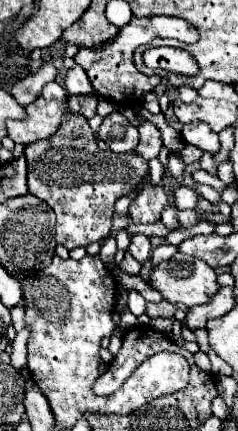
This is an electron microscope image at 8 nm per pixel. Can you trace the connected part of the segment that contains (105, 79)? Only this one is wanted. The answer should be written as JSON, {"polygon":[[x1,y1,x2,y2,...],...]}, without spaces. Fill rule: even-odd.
{"polygon":[[133,17,129,24,120,29,120,33,114,41,102,43,96,49,80,49,74,57,74,61,86,71,86,75,94,87,94,93,102,95,104,99,116,101,116,103,122,103,122,101,138,103,136,99,144,97,146,93,150,93,160,83,160,75,152,75,152,77,142,75,132,61,132,53,136,47,150,43,154,37,162,37,162,33,190,33,190,43,186,44,196,43,200,37,196,27,188,25,188,21,180,19,180,17]]}

